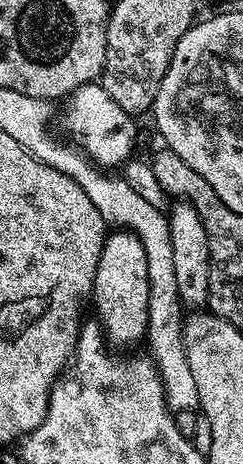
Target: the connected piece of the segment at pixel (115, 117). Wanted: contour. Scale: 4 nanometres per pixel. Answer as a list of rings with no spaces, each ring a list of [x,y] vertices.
[[[95,83],[80,87],[71,93],[66,105],[66,129],[71,133],[73,144],[85,153],[95,165],[110,171],[113,165],[122,167],[130,161],[134,145],[130,142],[131,114],[104,91],[101,84]]]

